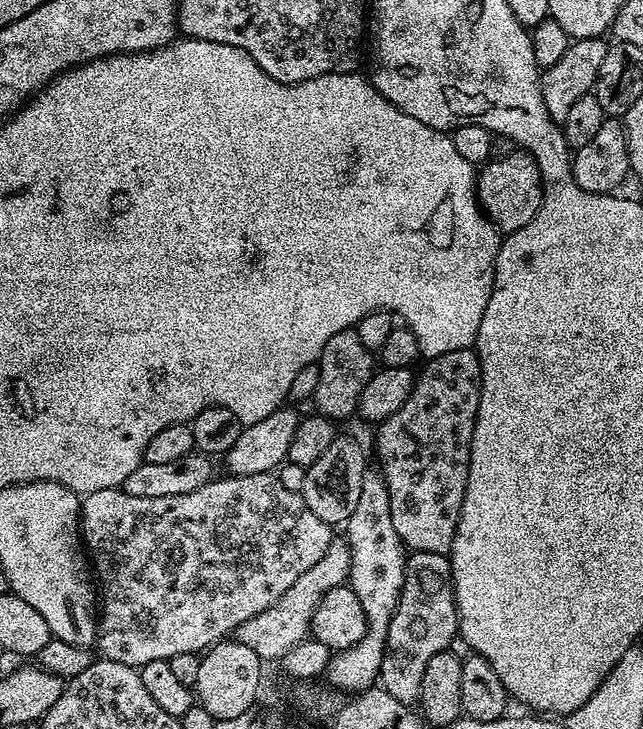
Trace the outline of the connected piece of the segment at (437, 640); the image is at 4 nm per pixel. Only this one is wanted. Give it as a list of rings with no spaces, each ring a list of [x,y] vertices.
[[[412,552],[404,561],[404,581],[402,582],[402,594],[398,598],[398,606],[394,610],[394,618],[390,618],[390,630],[386,634],[386,646],[384,647],[384,657],[382,658],[382,666],[380,667],[379,687],[386,690],[386,694],[398,698],[398,702],[409,706],[415,705],[420,699],[420,687],[422,686],[422,674],[426,674],[426,662],[430,662],[430,658],[434,658],[434,654],[446,652],[451,649],[452,641],[457,639],[458,629],[460,627],[460,619],[456,613],[456,595],[454,594],[454,586],[452,585],[452,561],[448,556],[442,554],[430,554],[429,552]]]

